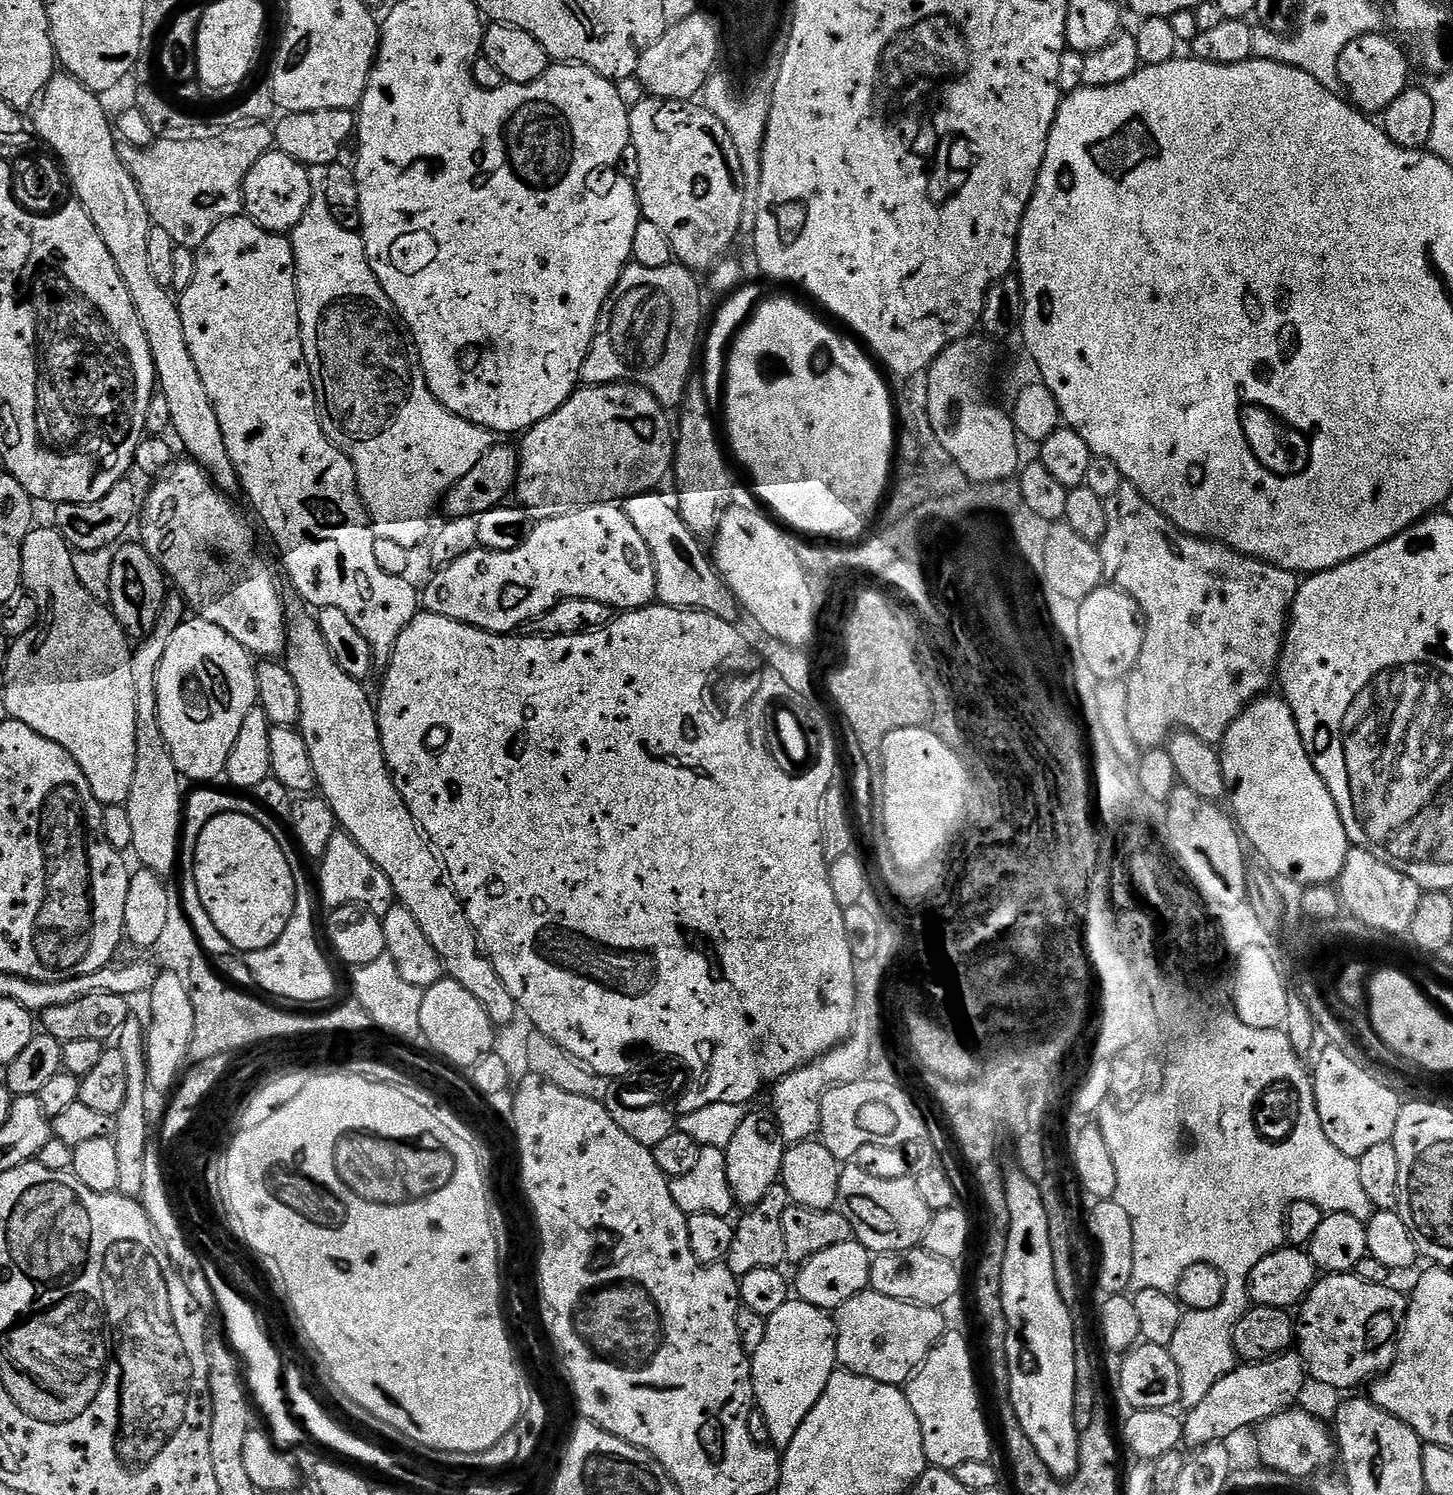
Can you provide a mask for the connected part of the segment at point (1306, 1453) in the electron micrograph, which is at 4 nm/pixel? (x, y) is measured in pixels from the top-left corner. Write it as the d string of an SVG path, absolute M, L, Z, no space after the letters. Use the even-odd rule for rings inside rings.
M1300 1406L1286 1412L1279 1412L1259 1425L1256 1448L1260 1451L1259 1463L1265 1468L1273 1468L1290 1478L1312 1476L1319 1468L1327 1466L1338 1456L1333 1433L1316 1416L1303 1412Z

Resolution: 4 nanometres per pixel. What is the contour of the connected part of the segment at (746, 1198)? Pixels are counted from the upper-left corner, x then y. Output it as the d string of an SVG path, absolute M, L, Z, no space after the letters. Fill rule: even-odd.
M752 1112L737 1123L734 1138L730 1138L730 1146L724 1149L726 1178L730 1178L732 1199L737 1205L744 1204L743 1207L749 1209L766 1198L766 1190L780 1180L785 1151L784 1138L771 1115Z

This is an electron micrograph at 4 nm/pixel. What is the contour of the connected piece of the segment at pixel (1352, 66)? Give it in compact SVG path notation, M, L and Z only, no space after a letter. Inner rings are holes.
M1384 35L1354 38L1354 42L1350 42L1350 46L1346 46L1338 58L1338 74L1343 91L1347 99L1365 114L1382 114L1410 84L1408 60L1403 50L1391 40L1391 35Z

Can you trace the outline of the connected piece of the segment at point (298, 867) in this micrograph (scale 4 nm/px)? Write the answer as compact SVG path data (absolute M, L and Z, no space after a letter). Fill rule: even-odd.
M264 808L251 809L250 814L259 824L266 826L266 830L270 834L274 834L274 842L278 842L278 846L282 846L282 854L286 854L286 862L290 862L290 870L294 874L294 882L296 883L296 905L294 906L294 914L290 918L290 922L286 922L286 930L282 930L278 942L266 946L262 950L254 950L253 952L247 953L248 975L254 984L257 983L264 991L280 998L300 1002L302 1004L324 1002L333 996L336 990L336 978L332 974L332 968L328 965L327 958L324 957L323 950L320 949L319 942L316 941L316 916L312 913L312 896L314 900L313 877L312 880L308 877L308 872L304 869L305 861L302 859L301 853L298 851L297 845L290 835L289 829L285 827L285 825L283 828L274 817L268 816L268 812Z

